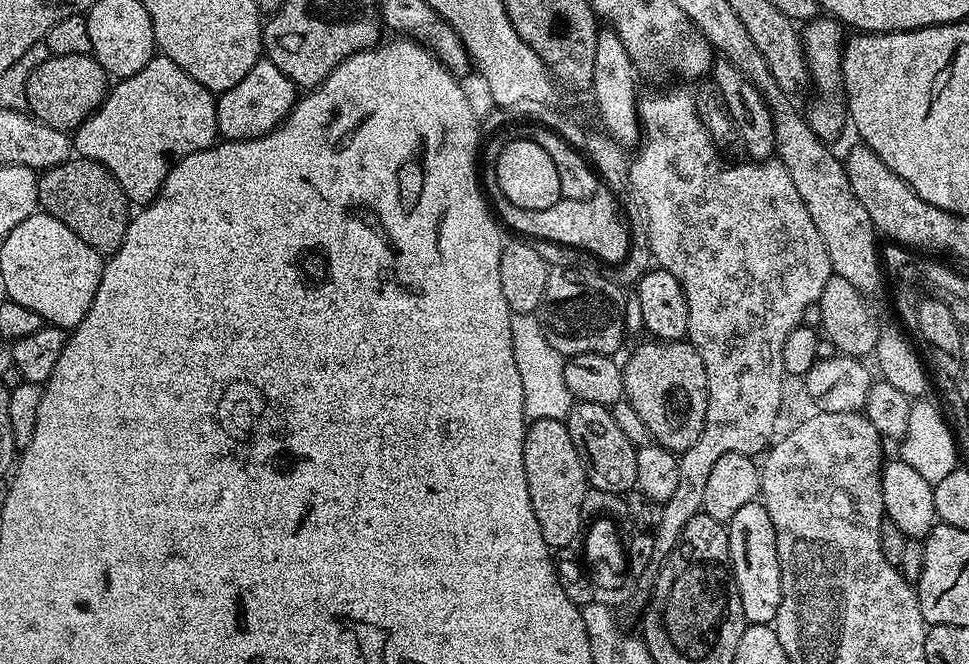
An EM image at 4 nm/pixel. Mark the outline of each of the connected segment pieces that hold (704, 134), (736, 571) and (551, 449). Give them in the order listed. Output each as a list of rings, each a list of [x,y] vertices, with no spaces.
[[[652,92],[649,96],[641,95],[638,100],[639,122],[642,125],[642,139],[639,141],[640,153],[631,157],[627,167],[629,192],[632,192],[636,202],[642,206],[644,221],[646,222],[646,243],[652,251],[657,265],[665,268],[682,286],[686,294],[688,307],[688,334],[687,339],[702,354],[702,362],[706,366],[706,386],[708,387],[708,409],[706,410],[706,426],[702,434],[698,434],[698,442],[690,446],[690,450],[679,453],[680,469],[678,470],[678,487],[674,494],[663,501],[662,522],[654,529],[650,540],[650,556],[653,561],[662,562],[672,553],[672,548],[678,542],[686,522],[694,518],[703,509],[702,490],[706,490],[706,482],[710,479],[710,470],[722,454],[746,454],[755,457],[756,452],[763,453],[773,439],[772,431],[776,428],[776,419],[780,416],[780,399],[784,396],[784,380],[786,373],[782,366],[782,342],[786,342],[786,334],[790,330],[801,327],[808,307],[815,305],[822,294],[822,286],[833,276],[832,263],[826,254],[826,245],[818,234],[818,226],[814,226],[814,218],[810,218],[810,210],[806,210],[806,202],[802,202],[802,194],[794,186],[794,178],[786,170],[786,166],[778,158],[769,158],[748,164],[732,164],[724,168],[720,161],[720,152],[712,141],[710,133],[704,129],[702,121],[696,117],[696,104],[684,92],[668,92],[663,96],[660,92]]]
[[[753,502],[742,506],[734,518],[726,521],[728,545],[732,559],[732,573],[738,586],[738,598],[742,598],[742,614],[748,624],[772,624],[778,614],[778,606],[782,602],[782,570],[778,566],[778,542],[774,534],[774,522],[770,522],[770,514],[763,503]]]
[[[534,420],[527,425],[524,434],[524,465],[526,486],[530,490],[530,506],[534,506],[534,518],[538,518],[542,538],[553,550],[568,548],[575,540],[577,543],[586,520],[582,515],[582,498],[588,493],[590,485],[565,421]]]

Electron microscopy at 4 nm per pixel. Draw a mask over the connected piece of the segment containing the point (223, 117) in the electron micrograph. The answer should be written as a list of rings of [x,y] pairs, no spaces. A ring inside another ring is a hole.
[[[262,58],[238,82],[238,86],[230,86],[230,90],[219,93],[216,96],[216,127],[219,135],[224,140],[253,140],[259,136],[265,136],[279,128],[288,118],[298,99],[298,89],[278,66],[274,66],[266,58]]]

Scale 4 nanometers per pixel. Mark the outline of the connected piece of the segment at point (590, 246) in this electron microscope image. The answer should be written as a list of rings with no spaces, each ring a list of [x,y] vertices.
[[[488,170],[488,173],[483,173],[482,187],[499,223],[509,233],[516,232],[512,234],[517,237],[527,238],[529,241],[549,240],[552,243],[565,244],[581,253],[589,252],[608,264],[620,264],[628,256],[630,224],[619,199],[607,190],[597,191],[596,195],[585,200],[561,198],[554,202],[554,206],[546,206],[546,210],[522,210],[522,206],[514,206],[514,202],[510,202],[510,198],[502,194],[502,186],[498,186],[495,171]]]

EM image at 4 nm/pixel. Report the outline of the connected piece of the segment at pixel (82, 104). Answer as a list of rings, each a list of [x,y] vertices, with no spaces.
[[[89,54],[49,55],[29,76],[26,82],[27,111],[42,123],[62,132],[71,133],[79,128],[87,116],[99,108],[110,91],[110,77],[104,67]]]

